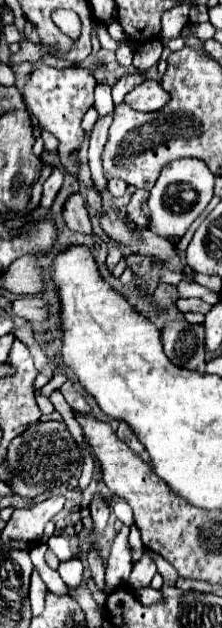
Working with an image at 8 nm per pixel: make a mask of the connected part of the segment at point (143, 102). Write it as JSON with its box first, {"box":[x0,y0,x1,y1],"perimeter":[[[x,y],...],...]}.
{"box":[124,81,164,111],"perimeter":[[[144,81],[136,89],[132,89],[124,101],[134,109],[134,111],[160,111],[164,107],[164,89],[158,81]]]}

